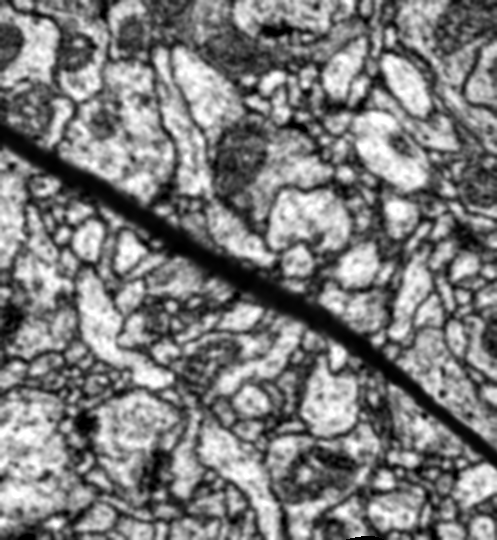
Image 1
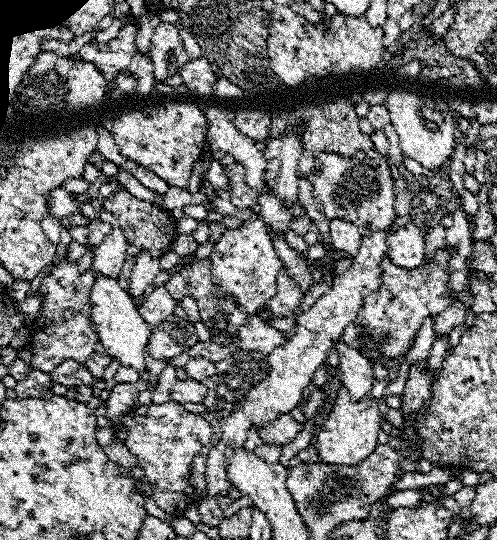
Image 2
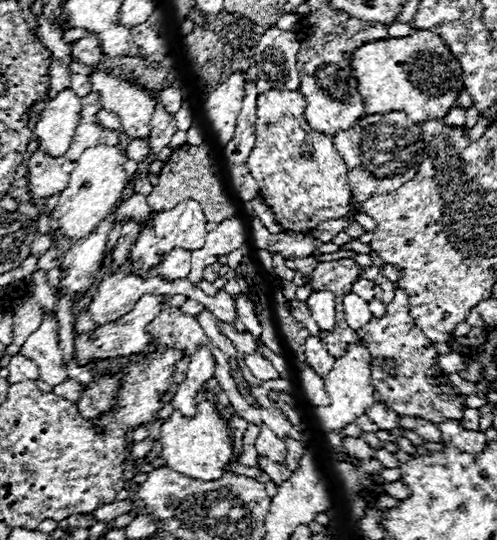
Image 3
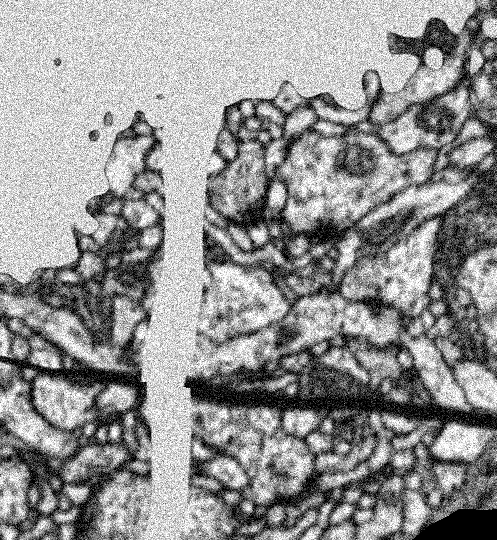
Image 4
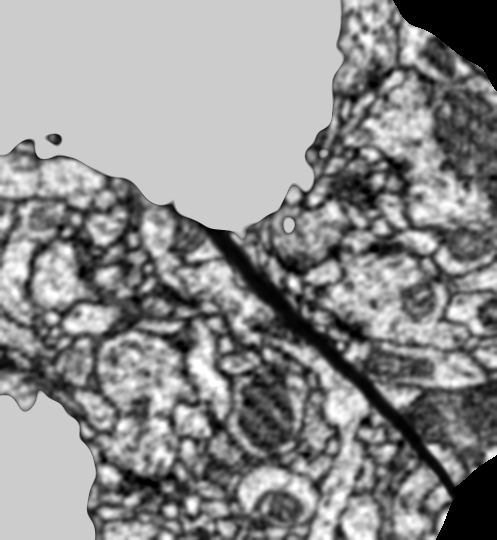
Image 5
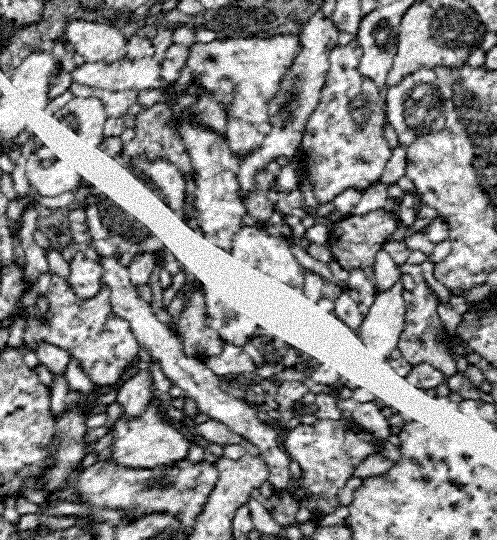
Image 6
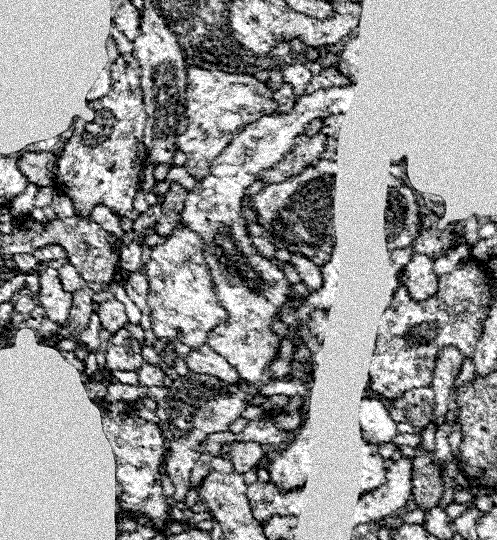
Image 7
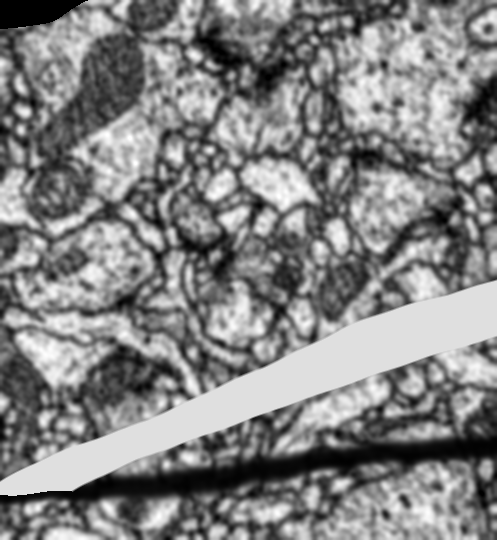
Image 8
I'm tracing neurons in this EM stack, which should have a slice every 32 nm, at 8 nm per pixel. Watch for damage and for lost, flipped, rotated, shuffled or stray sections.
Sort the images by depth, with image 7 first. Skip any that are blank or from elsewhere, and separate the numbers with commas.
7, 5, 4, 6, 2, 8, 1, 3

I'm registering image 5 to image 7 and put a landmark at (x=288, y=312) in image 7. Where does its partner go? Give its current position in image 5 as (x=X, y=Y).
(x=216, y=323)

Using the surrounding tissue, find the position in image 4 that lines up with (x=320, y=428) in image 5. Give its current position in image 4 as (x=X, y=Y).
(x=384, y=360)

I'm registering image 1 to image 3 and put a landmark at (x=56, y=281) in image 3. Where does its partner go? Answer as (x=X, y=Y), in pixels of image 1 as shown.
(x=423, y=228)

